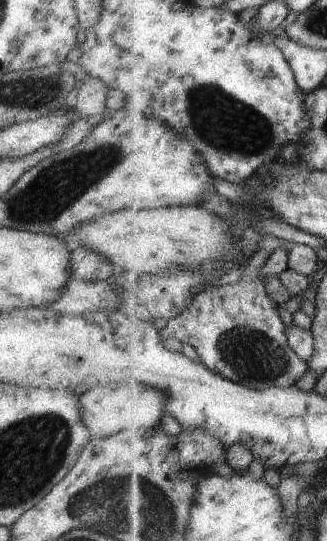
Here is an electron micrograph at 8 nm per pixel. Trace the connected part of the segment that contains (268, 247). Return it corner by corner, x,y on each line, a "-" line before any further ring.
267,235
258,255
251,259
235,284
209,287
193,299
181,315
161,324
162,337
175,338
183,345
197,349
201,360
216,374
250,389
285,389
295,385
309,368
289,344
287,327
279,315
279,304
268,295
261,281
261,269
269,262
277,247
291,250
292,243

